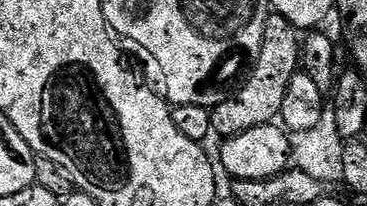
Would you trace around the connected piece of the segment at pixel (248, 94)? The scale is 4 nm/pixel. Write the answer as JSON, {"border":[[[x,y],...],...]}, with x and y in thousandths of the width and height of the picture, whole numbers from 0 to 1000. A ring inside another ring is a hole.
{"border":[[[766,126],[760,160],[730,165],[708,204],[708,248],[698,262],[695,320],[684,369],[673,379],[659,417],[646,490],[608,500],[597,519],[583,515],[572,534],[572,602],[605,617],[613,646],[632,641],[654,617],[692,617],[692,607],[725,607],[747,592],[766,553],[777,515],[782,437],[796,374],[812,350],[815,218],[793,199],[787,175],[801,170],[796,126]],[[632,617],[640,617],[632,626]]]}

